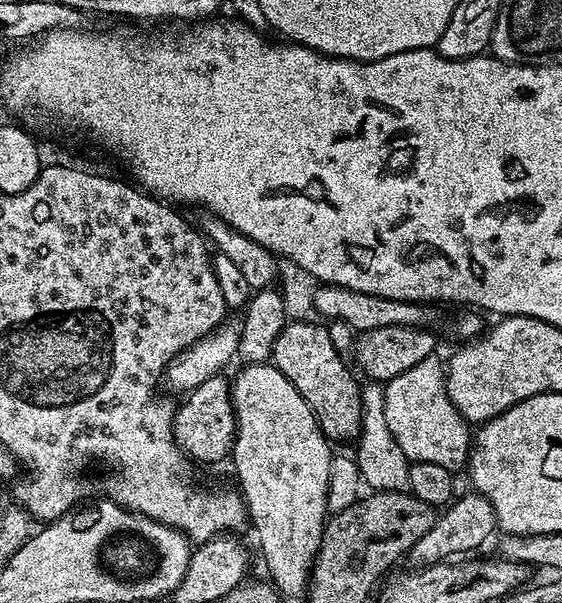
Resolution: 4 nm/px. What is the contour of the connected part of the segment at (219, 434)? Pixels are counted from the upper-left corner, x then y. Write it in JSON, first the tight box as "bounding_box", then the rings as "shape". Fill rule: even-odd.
{"bounding_box":[172,376,236,462],"shape":[[[227,376],[206,379],[179,402],[172,430],[176,445],[193,462],[220,461],[229,456],[236,441],[236,412],[232,406],[232,387]]]}

